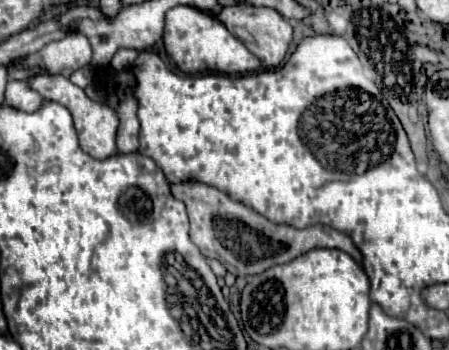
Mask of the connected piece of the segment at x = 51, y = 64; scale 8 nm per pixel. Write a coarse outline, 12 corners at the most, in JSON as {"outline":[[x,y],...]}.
{"outline":[[74,35],[52,41],[22,63],[70,77],[90,65],[92,45]]}

